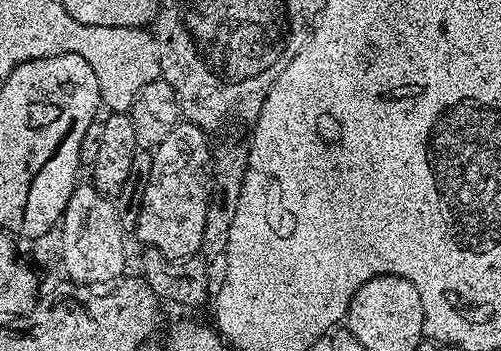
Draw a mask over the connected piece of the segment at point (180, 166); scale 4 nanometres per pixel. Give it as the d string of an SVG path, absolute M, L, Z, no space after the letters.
M180 123L151 153L153 171L145 183L145 195L134 230L140 246L161 251L173 259L194 257L201 247L209 200L207 165L213 158L207 154L209 137L196 125Z

